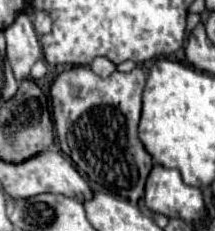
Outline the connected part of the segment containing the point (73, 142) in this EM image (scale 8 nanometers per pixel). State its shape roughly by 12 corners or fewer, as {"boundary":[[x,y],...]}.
{"boundary":[[90,67],[60,73],[72,161],[132,203],[146,75]]}

